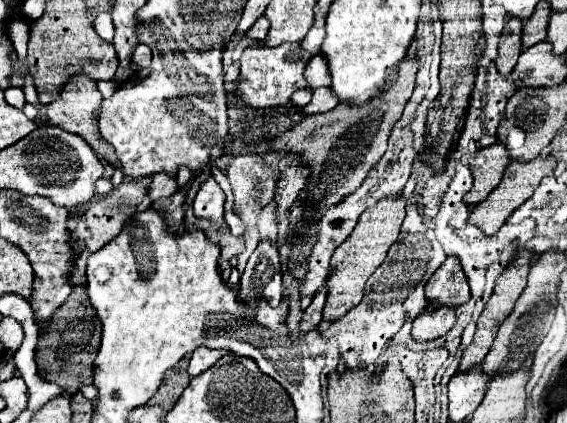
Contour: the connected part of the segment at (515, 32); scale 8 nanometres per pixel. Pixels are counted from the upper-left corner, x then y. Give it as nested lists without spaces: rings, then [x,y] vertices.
[[[511,17],[503,29],[503,35],[499,41],[499,57],[497,57],[497,69],[501,75],[509,75],[517,65],[517,59],[523,49],[521,31],[523,31],[523,21],[517,17]]]

